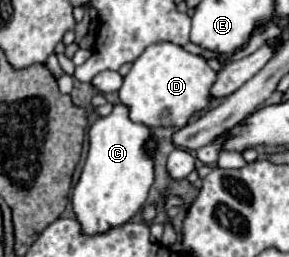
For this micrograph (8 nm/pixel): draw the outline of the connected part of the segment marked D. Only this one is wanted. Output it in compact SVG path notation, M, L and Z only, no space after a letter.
M172 42L150 44L134 62L118 90L120 102L126 104L132 122L144 126L184 126L196 110L204 110L210 102L210 86L216 72L202 56L186 52Z

